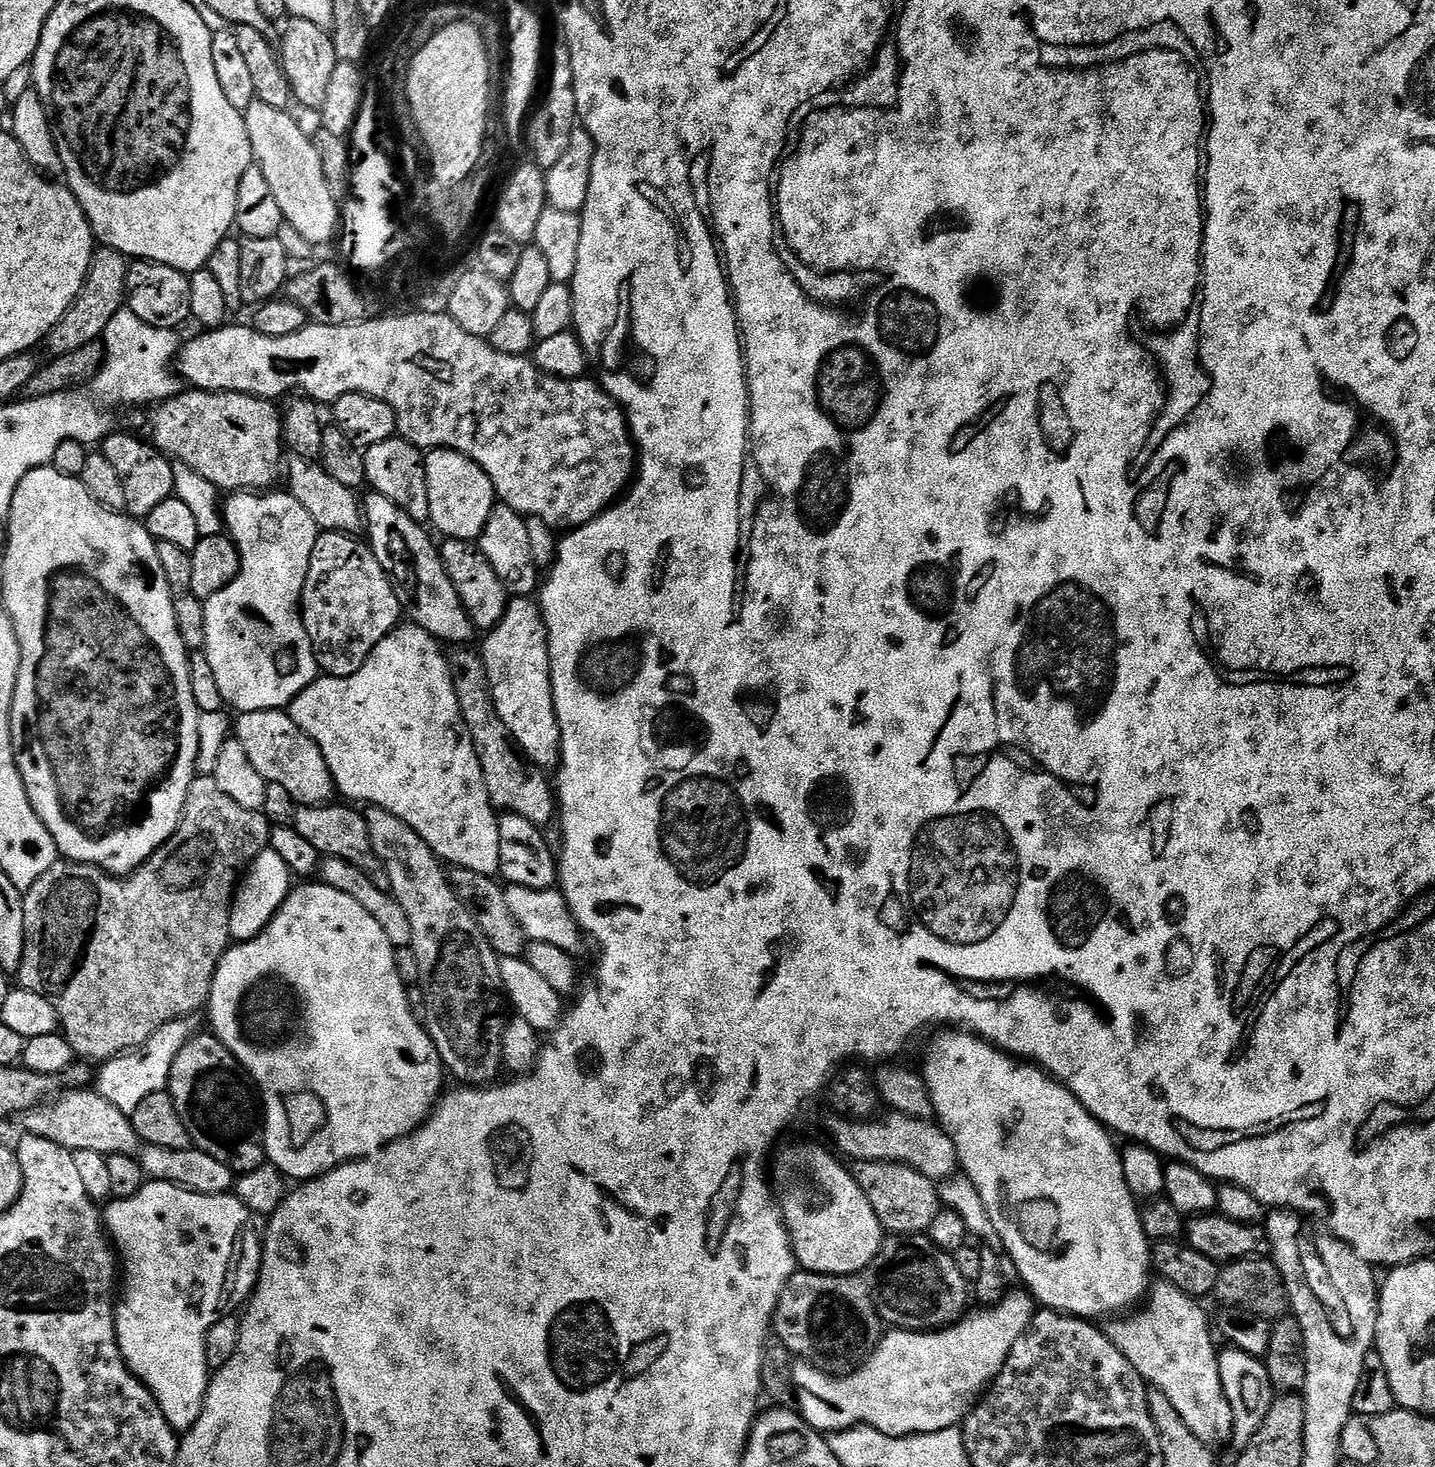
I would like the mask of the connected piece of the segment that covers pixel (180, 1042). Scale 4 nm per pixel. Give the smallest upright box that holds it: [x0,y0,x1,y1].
[94,1018,197,1114]

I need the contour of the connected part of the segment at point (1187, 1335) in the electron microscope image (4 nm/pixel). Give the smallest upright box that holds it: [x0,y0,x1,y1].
[1106,1280,1232,1446]

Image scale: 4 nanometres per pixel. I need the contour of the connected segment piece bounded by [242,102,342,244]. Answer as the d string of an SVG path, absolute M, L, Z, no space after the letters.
M257 102L242 115L250 134L255 163L262 174L266 174L270 190L274 190L274 198L278 206L282 206L285 225L289 229L292 227L308 244L324 244L335 232L337 235L342 215L336 209L338 200L326 182L322 158L318 158L313 137L300 129L299 122L290 113Z

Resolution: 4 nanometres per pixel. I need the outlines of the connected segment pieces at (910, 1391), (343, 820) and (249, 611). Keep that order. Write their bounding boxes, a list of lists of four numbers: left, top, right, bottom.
[[794,1291,1038,1437],[294,802,390,891],[203,490,320,713]]

